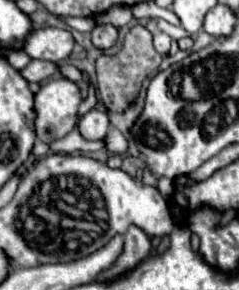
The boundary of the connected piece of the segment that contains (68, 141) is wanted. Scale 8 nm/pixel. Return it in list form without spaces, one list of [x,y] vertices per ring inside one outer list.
[[[75,127],[71,133],[60,140],[53,141],[49,144],[50,149],[54,152],[72,153],[75,151],[97,151],[104,148],[103,141],[89,143],[79,133]]]

